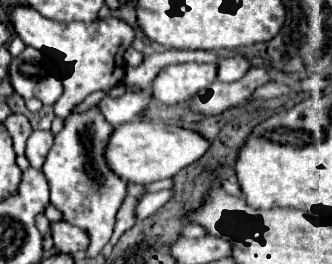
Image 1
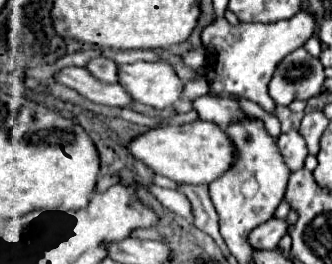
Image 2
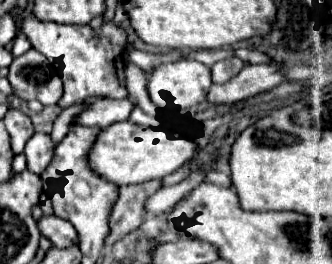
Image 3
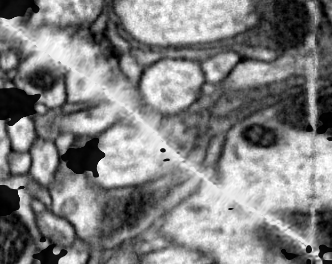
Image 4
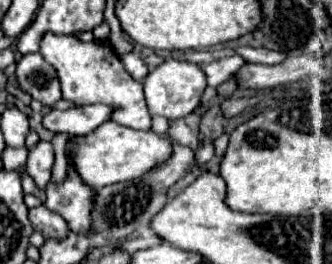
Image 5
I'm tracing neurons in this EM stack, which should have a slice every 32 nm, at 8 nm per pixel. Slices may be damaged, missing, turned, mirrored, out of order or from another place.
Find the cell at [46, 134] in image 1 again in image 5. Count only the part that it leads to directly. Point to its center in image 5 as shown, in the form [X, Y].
[40, 161]

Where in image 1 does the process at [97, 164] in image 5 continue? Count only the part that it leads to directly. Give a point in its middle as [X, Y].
[142, 152]

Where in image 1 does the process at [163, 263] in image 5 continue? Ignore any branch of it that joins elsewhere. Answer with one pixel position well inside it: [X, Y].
[188, 253]

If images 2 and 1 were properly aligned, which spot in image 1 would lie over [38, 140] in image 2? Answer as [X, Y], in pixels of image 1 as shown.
[293, 140]

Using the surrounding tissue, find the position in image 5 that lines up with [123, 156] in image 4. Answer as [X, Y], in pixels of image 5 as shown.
[119, 153]

